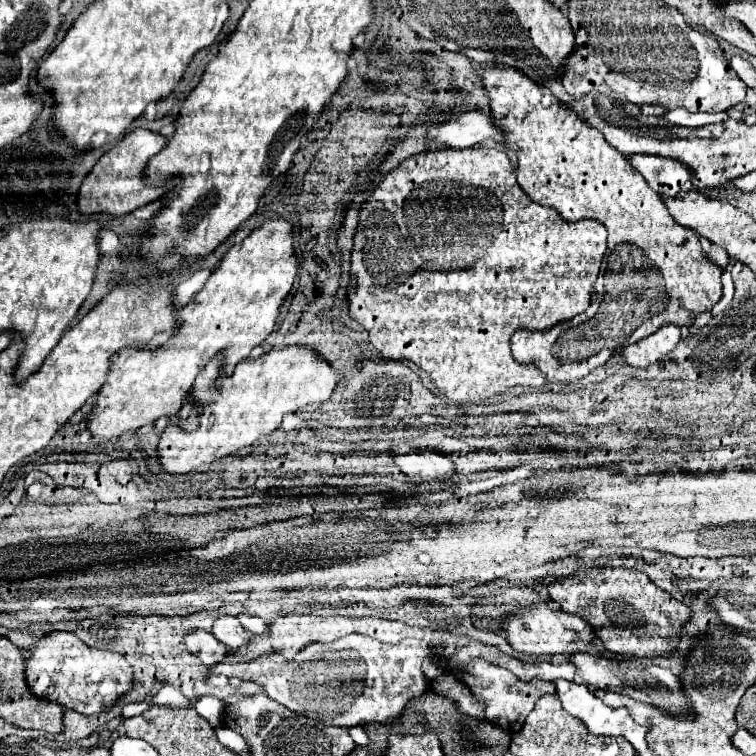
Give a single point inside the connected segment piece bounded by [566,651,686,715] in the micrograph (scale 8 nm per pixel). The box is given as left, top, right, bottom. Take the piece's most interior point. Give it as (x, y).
(657, 686)

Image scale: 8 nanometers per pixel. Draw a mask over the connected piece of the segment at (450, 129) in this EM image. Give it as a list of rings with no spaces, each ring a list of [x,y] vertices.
[[[466,111],[446,119],[440,125],[432,127],[428,131],[428,137],[460,149],[486,143],[488,139],[494,139],[498,145],[504,145],[502,129],[494,127],[494,121],[490,119],[490,115],[480,111]]]

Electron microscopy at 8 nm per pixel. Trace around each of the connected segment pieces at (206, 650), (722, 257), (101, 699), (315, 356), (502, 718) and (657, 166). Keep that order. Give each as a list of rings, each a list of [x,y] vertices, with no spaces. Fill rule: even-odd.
[[[190,629],[186,633],[186,649],[198,657],[206,667],[224,661],[224,653],[228,651],[210,631],[206,629]]]
[[[712,244],[708,258],[719,266],[723,266],[729,262],[729,256],[727,252],[715,244]]]
[[[52,631],[36,645],[24,651],[26,655],[26,683],[30,691],[42,699],[50,699],[66,709],[84,715],[108,711],[118,697],[132,691],[132,667],[124,655],[104,649],[92,649],[74,633]]]
[[[306,345],[270,349],[260,357],[248,357],[234,367],[232,375],[224,373],[226,365],[220,359],[226,359],[226,355],[214,355],[206,363],[206,367],[196,377],[186,409],[180,411],[178,417],[174,417],[164,429],[158,443],[162,471],[172,475],[194,473],[204,463],[216,461],[240,451],[246,445],[258,443],[262,435],[280,427],[284,413],[304,411],[306,403],[312,405],[324,397],[330,397],[338,379],[338,367],[326,361],[316,349]],[[192,401],[198,403],[200,425],[196,431],[182,431],[178,423],[182,417],[190,415]]]
[[[474,657],[472,661],[464,663],[462,669],[454,671],[454,675],[460,675],[460,681],[470,689],[472,699],[480,701],[486,705],[486,721],[502,727],[508,733],[516,733],[524,719],[528,717],[528,713],[534,709],[536,699],[544,693],[554,693],[556,687],[550,681],[542,681],[542,679],[530,679],[530,681],[522,681],[516,675],[512,675],[510,671],[492,665],[488,661],[484,661],[482,657]]]
[[[630,155],[626,161],[646,179],[646,183],[664,199],[672,199],[680,185],[690,179],[682,163],[662,159],[656,155]]]

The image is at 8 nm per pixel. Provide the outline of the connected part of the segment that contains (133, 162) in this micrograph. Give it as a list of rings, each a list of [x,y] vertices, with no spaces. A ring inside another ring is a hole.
[[[134,129],[126,133],[118,143],[108,149],[98,163],[92,167],[92,171],[86,175],[80,191],[78,191],[78,209],[82,213],[110,213],[110,215],[126,215],[134,209],[148,205],[150,201],[156,201],[162,197],[160,189],[148,189],[146,191],[146,165],[148,161],[168,145],[168,139],[160,133],[148,131],[148,129]]]

